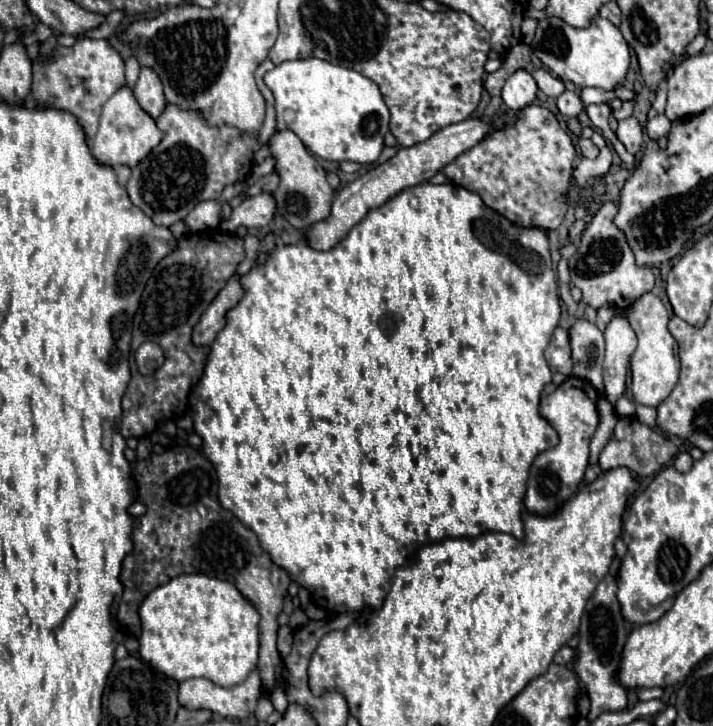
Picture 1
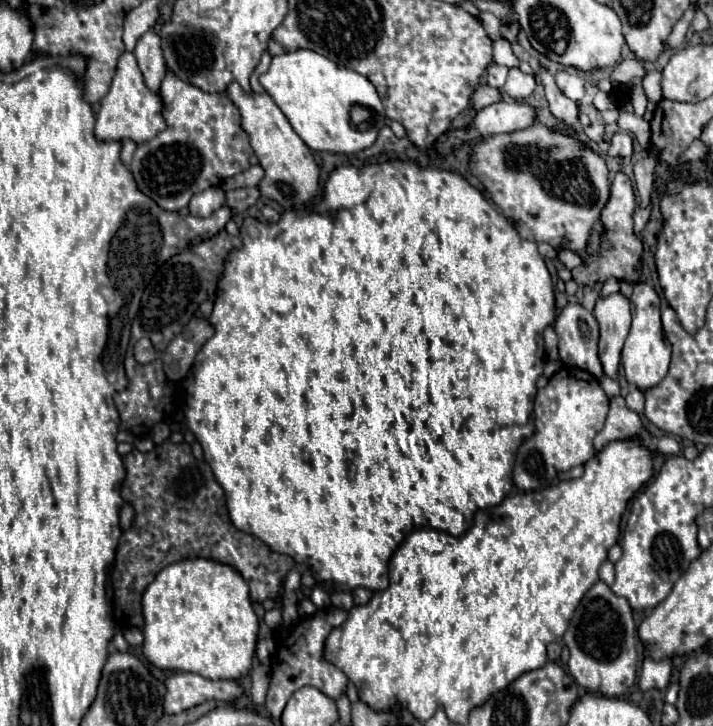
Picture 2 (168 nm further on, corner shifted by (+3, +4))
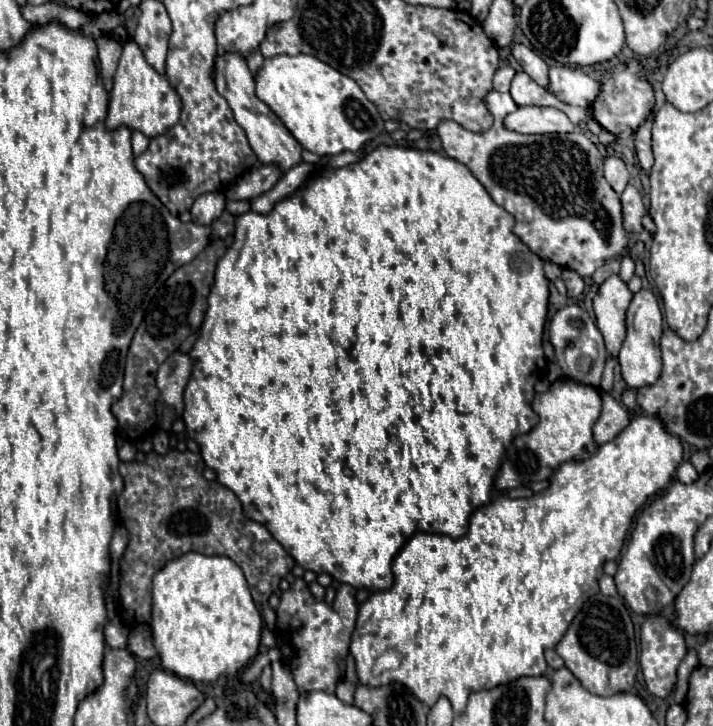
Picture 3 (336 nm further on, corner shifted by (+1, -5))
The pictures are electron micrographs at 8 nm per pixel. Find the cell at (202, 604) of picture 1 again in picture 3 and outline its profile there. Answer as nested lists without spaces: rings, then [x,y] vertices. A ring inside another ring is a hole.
[[[197,552],[183,554],[165,564],[153,578],[153,612],[151,632],[159,648],[161,666],[179,678],[193,682],[215,682],[221,676],[235,676],[245,670],[259,650],[263,620],[251,598],[243,570],[227,556],[203,556]]]

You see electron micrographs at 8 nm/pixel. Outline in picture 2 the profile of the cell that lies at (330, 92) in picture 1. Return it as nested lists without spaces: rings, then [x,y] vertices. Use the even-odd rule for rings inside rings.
[[[309,49],[275,55],[269,71],[259,77],[259,83],[313,151],[363,151],[375,143],[379,129],[385,125],[383,103],[369,79]]]

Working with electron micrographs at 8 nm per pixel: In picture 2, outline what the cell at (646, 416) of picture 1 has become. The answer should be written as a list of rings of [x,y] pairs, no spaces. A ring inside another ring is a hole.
[[[629,387],[629,395],[627,399],[627,407],[635,413],[643,413],[643,391],[637,387]]]

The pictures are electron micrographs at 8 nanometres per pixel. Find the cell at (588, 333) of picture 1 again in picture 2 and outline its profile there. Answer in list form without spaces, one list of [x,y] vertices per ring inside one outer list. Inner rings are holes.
[[[567,303],[553,325],[559,337],[559,357],[565,365],[589,371],[597,379],[603,375],[603,367],[597,355],[599,327],[591,311],[583,305]]]

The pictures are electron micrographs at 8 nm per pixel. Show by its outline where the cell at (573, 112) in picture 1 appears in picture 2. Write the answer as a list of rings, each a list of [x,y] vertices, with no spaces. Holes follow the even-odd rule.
[[[563,69],[563,71],[557,71],[555,81],[557,81],[557,85],[561,87],[561,91],[563,91],[569,99],[573,99],[575,103],[579,103],[581,97],[585,95],[585,79],[583,79],[581,73]]]

